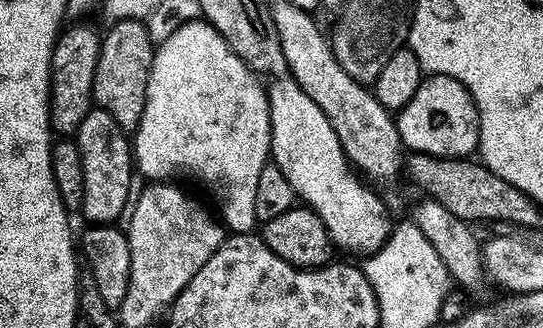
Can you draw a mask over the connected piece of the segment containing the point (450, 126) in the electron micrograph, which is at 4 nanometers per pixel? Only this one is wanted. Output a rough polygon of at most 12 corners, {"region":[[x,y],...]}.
{"region":[[452,76],[423,77],[397,111],[402,145],[437,158],[479,149],[478,109]]}

